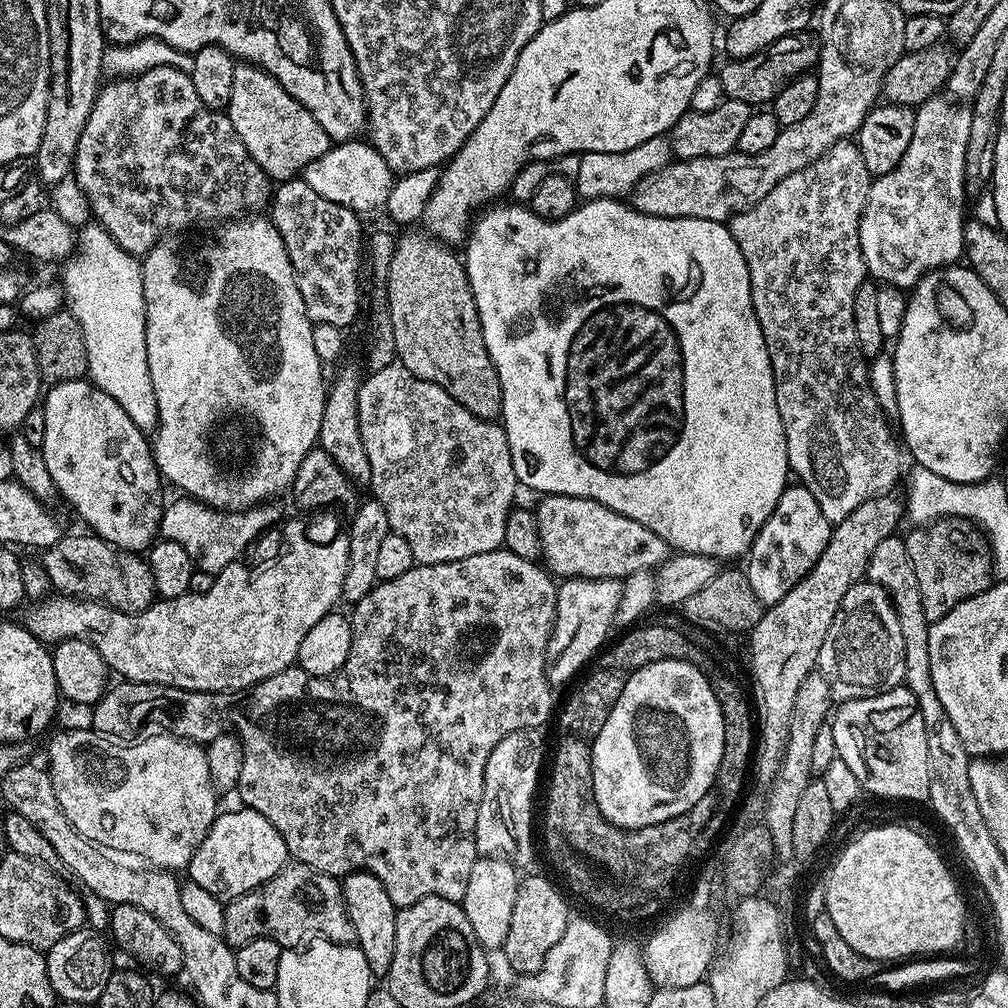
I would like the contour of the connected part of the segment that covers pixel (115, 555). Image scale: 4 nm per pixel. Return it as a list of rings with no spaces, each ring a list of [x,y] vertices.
[[[85,533],[63,535],[54,546],[41,553],[40,561],[53,589],[63,595],[97,600],[120,612],[141,612],[155,603],[156,587],[147,561],[137,553],[114,547],[98,535]]]

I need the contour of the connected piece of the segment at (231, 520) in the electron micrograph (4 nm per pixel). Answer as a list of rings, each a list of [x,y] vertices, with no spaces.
[[[179,498],[165,507],[160,515],[159,535],[165,540],[178,542],[182,550],[190,555],[193,565],[199,571],[220,572],[226,566],[237,563],[240,556],[271,524],[280,520],[280,508],[276,502],[265,502],[242,512],[224,512],[221,508],[211,508],[201,500]]]

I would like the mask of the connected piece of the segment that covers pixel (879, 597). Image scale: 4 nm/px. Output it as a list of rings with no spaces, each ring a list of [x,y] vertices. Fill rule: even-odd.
[[[863,580],[846,592],[822,642],[817,671],[826,678],[837,703],[877,696],[904,684],[904,643],[896,607],[884,588]]]

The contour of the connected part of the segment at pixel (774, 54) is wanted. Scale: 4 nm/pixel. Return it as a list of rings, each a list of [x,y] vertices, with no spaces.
[[[811,31],[795,32],[786,38],[778,38],[778,42],[774,42],[767,50],[759,56],[751,56],[750,58],[742,58],[741,60],[729,59],[728,65],[718,72],[720,81],[722,82],[722,90],[725,97],[738,102],[746,102],[753,106],[764,106],[776,99],[776,95],[789,84],[791,80],[795,80],[797,76],[811,73],[817,67],[820,58],[820,42],[815,35],[811,36]]]

